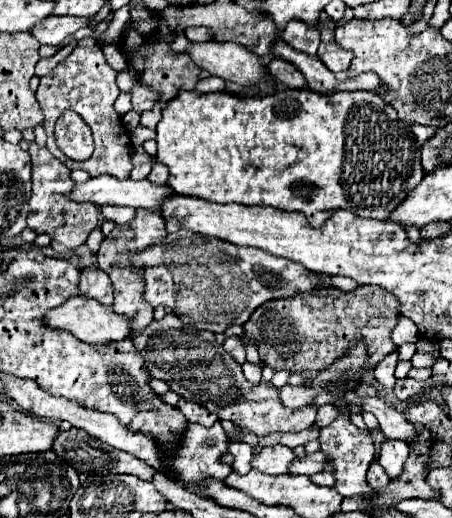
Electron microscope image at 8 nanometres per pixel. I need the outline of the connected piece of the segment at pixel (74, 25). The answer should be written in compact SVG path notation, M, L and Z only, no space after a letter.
M48 16L42 20L42 24L36 24L30 34L36 36L40 44L50 44L50 46L62 46L70 36L88 26L88 18L76 18L76 16Z

